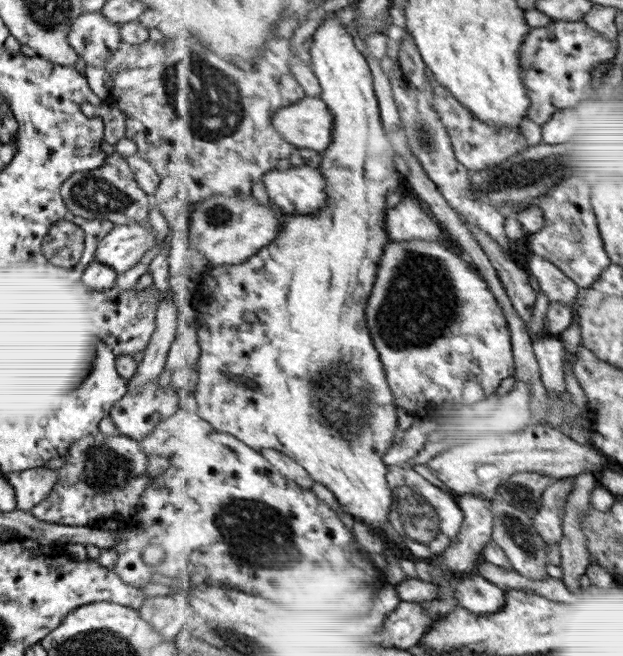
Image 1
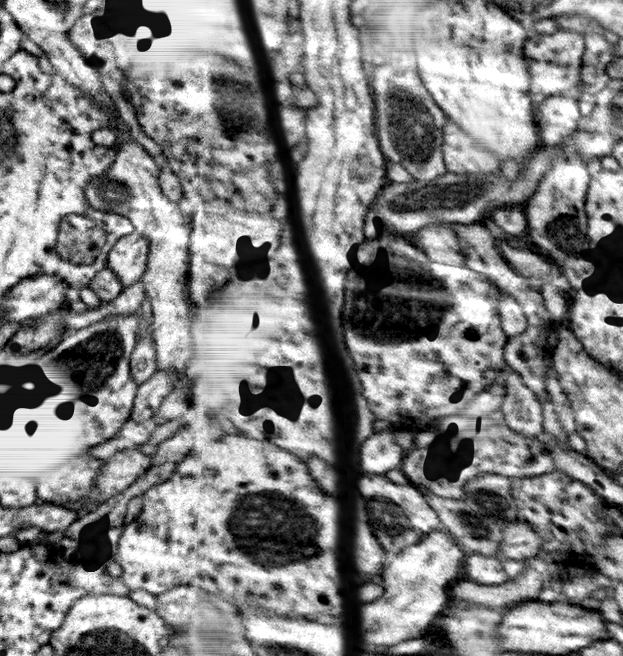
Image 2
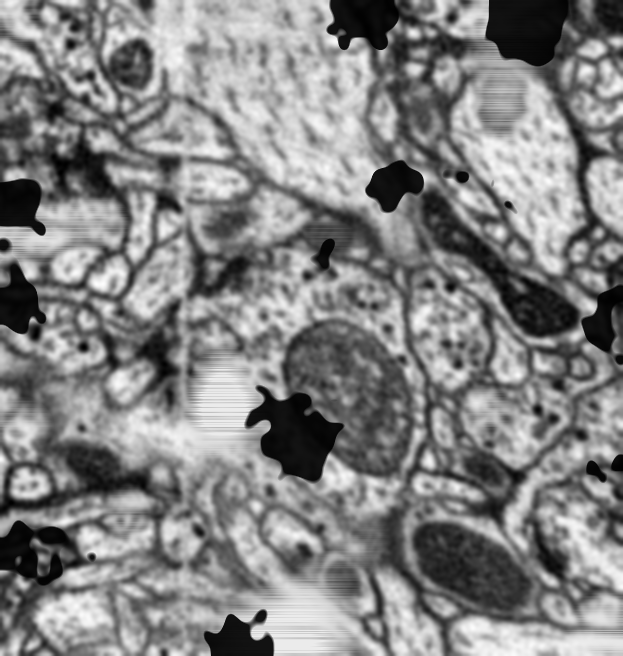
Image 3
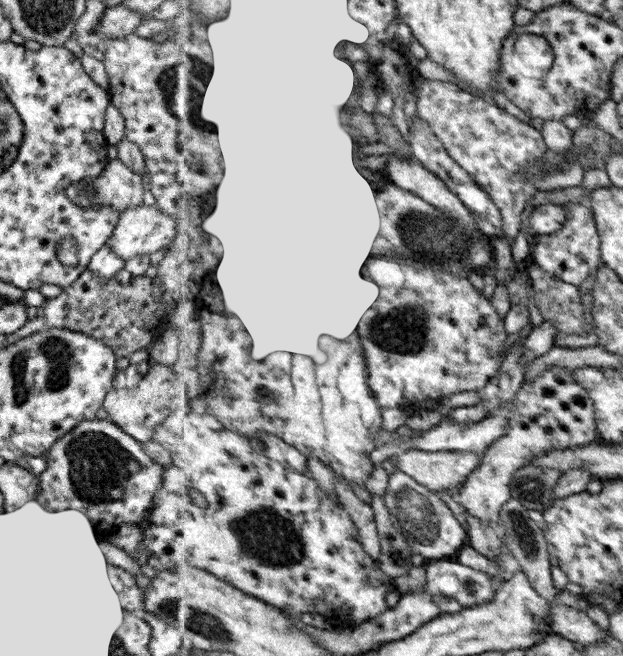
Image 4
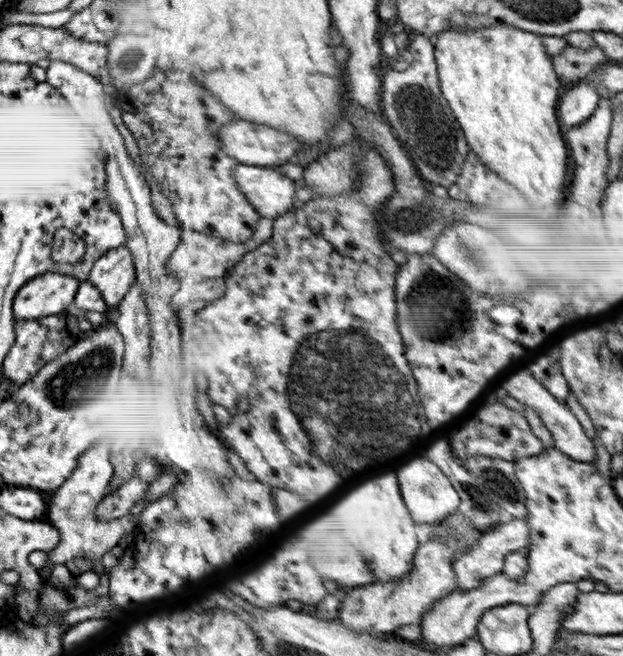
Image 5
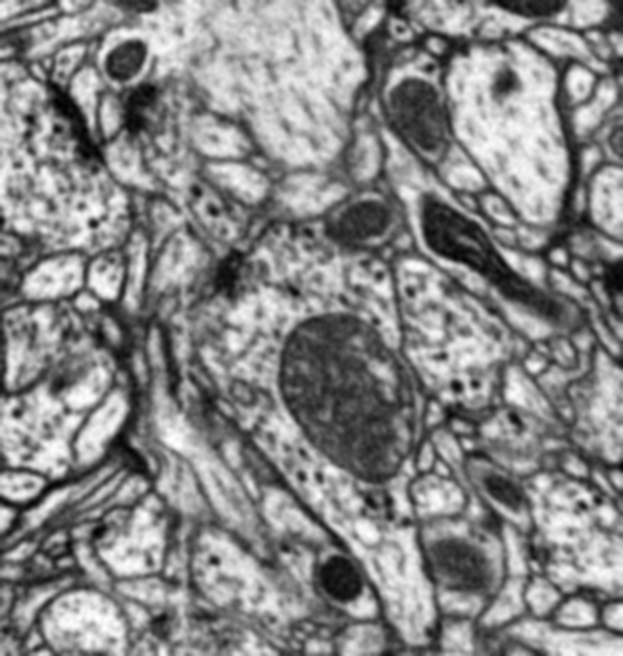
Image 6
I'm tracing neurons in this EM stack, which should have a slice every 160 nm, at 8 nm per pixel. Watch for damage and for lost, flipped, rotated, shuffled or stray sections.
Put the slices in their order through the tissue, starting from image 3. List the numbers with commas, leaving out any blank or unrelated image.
3, 6, 5, 2, 1, 4

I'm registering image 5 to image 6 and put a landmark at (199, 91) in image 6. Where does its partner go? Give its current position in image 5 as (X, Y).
(202, 95)

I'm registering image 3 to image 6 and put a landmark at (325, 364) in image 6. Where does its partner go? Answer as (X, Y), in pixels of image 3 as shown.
(325, 364)

